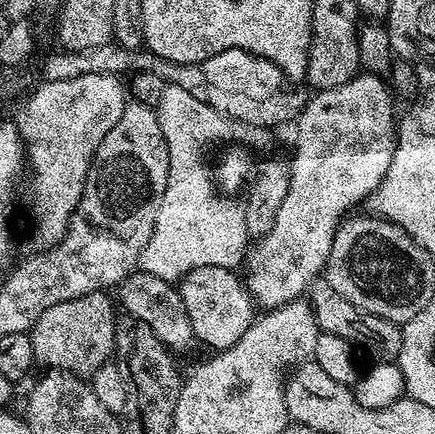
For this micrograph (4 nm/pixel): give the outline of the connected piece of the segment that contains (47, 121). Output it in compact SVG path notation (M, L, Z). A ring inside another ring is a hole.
M90 74L89 76L77 76L77 80L61 80L60 82L49 82L49 81L44 81L42 83L43 86L39 86L36 88L35 91L32 92L31 94L31 99L28 100L27 102L27 107L24 108L23 110L23 122L21 121L21 137L23 140L23 145L25 147L25 162L26 165L29 167L29 174L31 170L31 198L35 203L32 204L31 206L31 250L34 251L34 253L37 254L43 254L46 252L46 250L52 250L55 245L59 243L60 240L63 239L65 236L65 232L69 228L69 224L71 223L71 217L73 216L73 212L77 208L77 204L81 200L81 192L83 191L83 185L85 184L85 180L87 179L87 173L89 172L89 168L91 167L91 160L92 158L95 157L95 153L97 152L97 148L101 144L101 140L105 140L105 136L109 136L109 132L113 128L113 124L117 124L117 120L121 120L121 112L123 111L124 105L125 105L125 86L123 83L123 86L118 77L113 74Z

